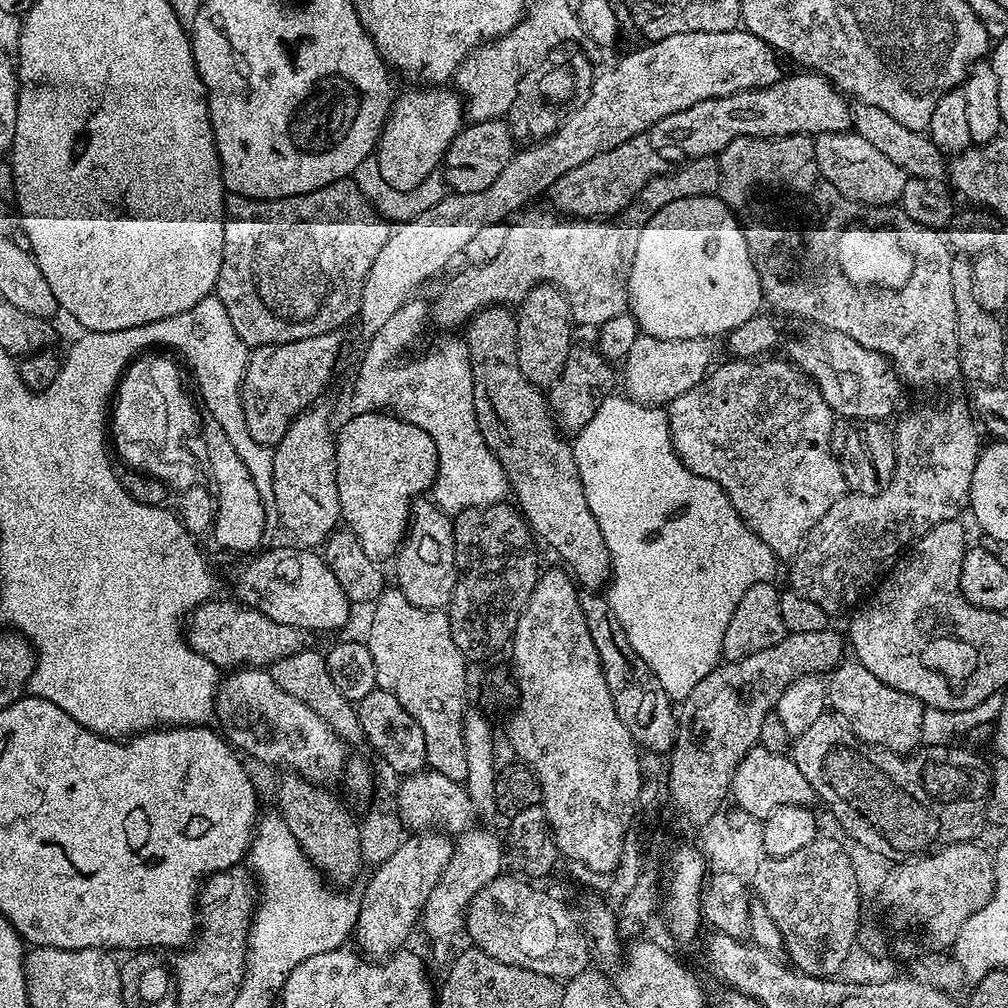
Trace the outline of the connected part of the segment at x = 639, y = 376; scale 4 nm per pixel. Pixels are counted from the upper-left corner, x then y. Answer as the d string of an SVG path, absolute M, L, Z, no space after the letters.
M640 335L634 342L630 354L622 362L622 388L629 400L637 400L640 404L667 406L678 394L686 390L694 390L698 382L702 382L713 367L711 339L654 338Z

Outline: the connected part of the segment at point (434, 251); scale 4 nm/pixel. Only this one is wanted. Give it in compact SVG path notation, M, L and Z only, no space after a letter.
M747 30L734 32L683 32L673 36L663 36L660 40L654 40L643 45L645 48L636 48L628 52L613 68L608 68L604 73L597 75L592 82L592 89L588 96L577 108L571 109L564 117L564 122L559 130L545 140L537 140L529 143L521 150L513 151L510 162L502 166L502 174L486 186L486 190L477 192L452 192L446 194L436 204L431 204L423 212L397 223L389 231L386 246L382 246L378 258L374 258L374 266L364 283L358 321L360 328L367 334L381 332L398 314L403 304L413 299L415 290L419 284L427 282L431 276L436 276L455 256L459 257L465 250L470 238L482 230L482 226L490 226L507 221L511 212L519 213L527 209L535 196L540 196L549 191L566 170L574 170L574 166L582 166L582 162L590 162L598 154L606 150L614 150L614 146L622 146L634 134L642 134L654 122L666 118L670 114L678 114L678 110L686 110L686 106L694 106L694 102L706 102L706 98L722 98L735 92L741 92L747 88L765 88L782 79L780 64L776 61L778 52L767 41L755 36Z

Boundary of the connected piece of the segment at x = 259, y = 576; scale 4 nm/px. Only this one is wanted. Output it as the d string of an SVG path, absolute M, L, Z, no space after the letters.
M304 546L291 547L261 551L257 560L250 561L241 570L235 593L239 603L258 609L274 622L301 628L309 634L342 627L348 620L350 601L338 578L334 578L330 566L326 566L323 555L316 553L315 556L312 553L315 551Z

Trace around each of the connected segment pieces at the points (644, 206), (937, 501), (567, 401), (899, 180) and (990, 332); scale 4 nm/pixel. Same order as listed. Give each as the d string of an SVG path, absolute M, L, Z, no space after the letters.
M715 156L698 158L679 168L656 176L636 196L636 201L618 216L611 218L561 218L556 216L539 216L529 211L529 216L521 215L520 221L508 224L510 234L506 238L504 249L485 264L468 264L461 272L456 272L448 280L448 285L440 292L440 297L430 308L430 316L440 328L463 329L472 317L484 308L493 306L516 306L526 298L526 294L536 284L554 284L572 308L571 317L577 325L593 324L599 326L610 322L617 314L629 311L628 279L634 266L634 254L638 251L638 238L642 230L662 206L670 206L670 202L678 202L687 196L715 196L719 193L722 182L720 161Z
M956 400L945 408L916 408L894 424L896 469L890 486L873 496L848 492L822 514L791 561L791 591L802 594L802 598L810 598L810 602L818 602L829 614L835 614L839 608L855 609L905 549L938 523L957 519L959 512L969 507L970 478L974 478L982 439L976 433L977 421L969 405L965 401L964 404Z
M577 343L570 350L570 354L566 358L566 366L562 366L562 374L547 389L546 395L552 410L552 415L556 417L557 425L565 433L575 434L581 432L582 429L590 422L590 418L594 418L594 414L598 414L598 406L602 406L602 402L610 395L613 395L615 386L618 384L618 372L616 372L609 360L595 347Z
M849 130L847 132L822 132L815 137L815 141L816 157L822 174L847 200L851 200L857 205L884 204L880 206L892 206L888 204L895 205L899 201L909 177L898 166L894 166L894 162L890 162L890 158L886 158L886 154L881 154L874 146L870 146L870 142L866 142L866 138Z
M959 254L952 257L952 281L954 282L954 304L958 318L958 358L960 359L960 376L968 379L972 386L996 386L1005 379L1002 374L1002 354L1006 351L1004 344L1004 328L1000 325L1001 317L994 312L982 310L978 306L978 298L974 298L972 285L972 260Z

